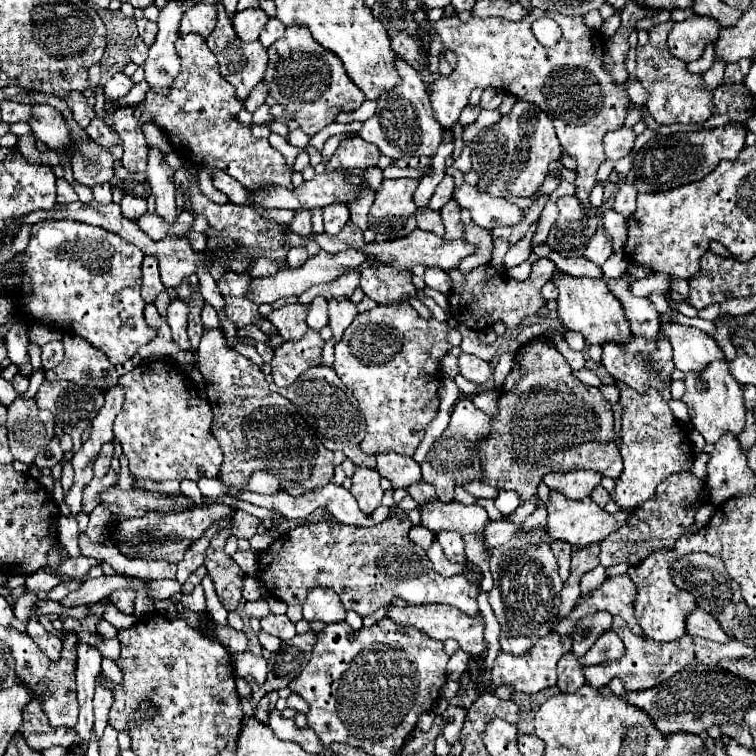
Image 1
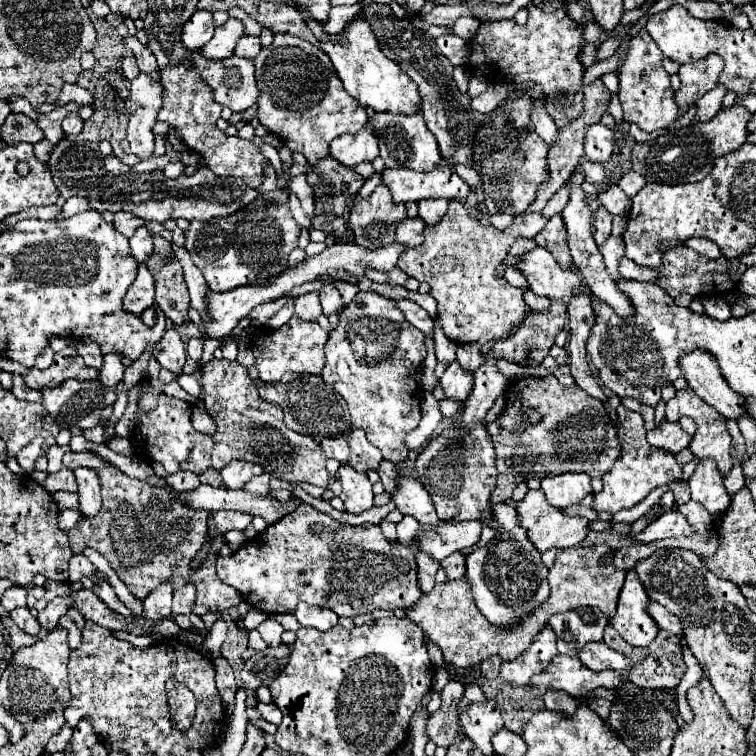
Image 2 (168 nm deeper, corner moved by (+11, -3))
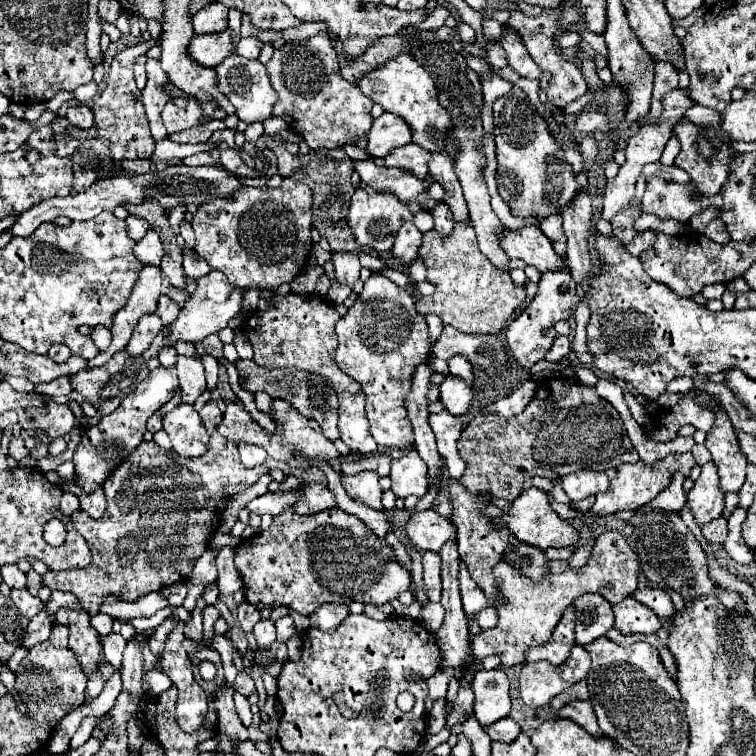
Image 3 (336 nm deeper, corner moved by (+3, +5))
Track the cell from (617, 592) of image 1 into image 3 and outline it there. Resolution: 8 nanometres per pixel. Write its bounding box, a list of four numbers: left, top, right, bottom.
[472,530,640,666]

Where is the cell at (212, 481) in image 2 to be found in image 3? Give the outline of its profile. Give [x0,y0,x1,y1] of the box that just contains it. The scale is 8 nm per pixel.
[44,400,268,616]

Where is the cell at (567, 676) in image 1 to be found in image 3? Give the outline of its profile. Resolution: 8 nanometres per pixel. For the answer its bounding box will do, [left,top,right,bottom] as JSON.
[558,700,600,736]

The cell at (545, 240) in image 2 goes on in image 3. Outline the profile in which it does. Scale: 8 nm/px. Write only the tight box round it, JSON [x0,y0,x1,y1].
[540,214,566,256]

